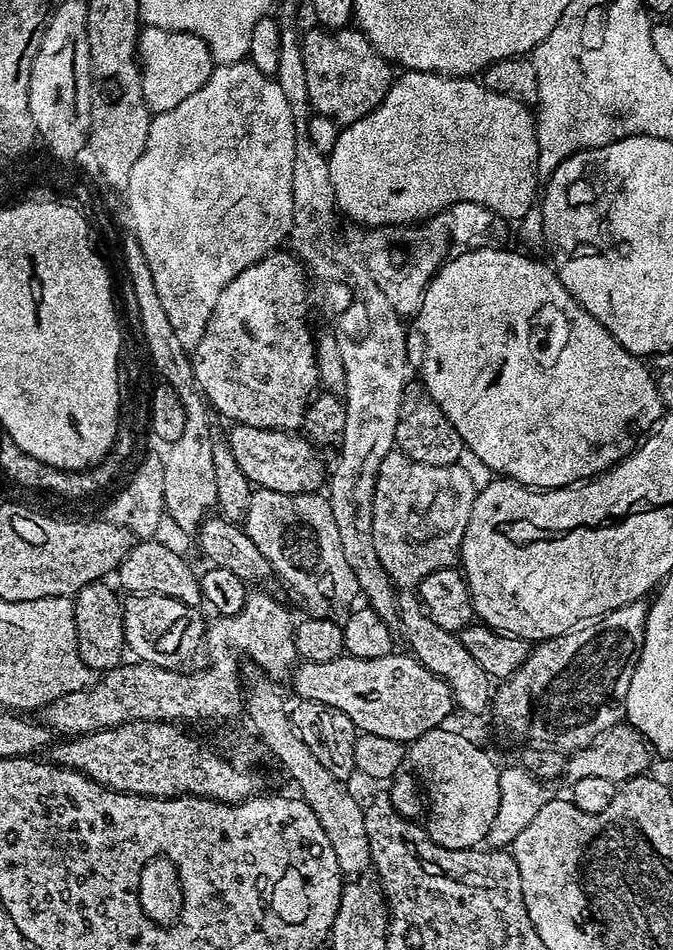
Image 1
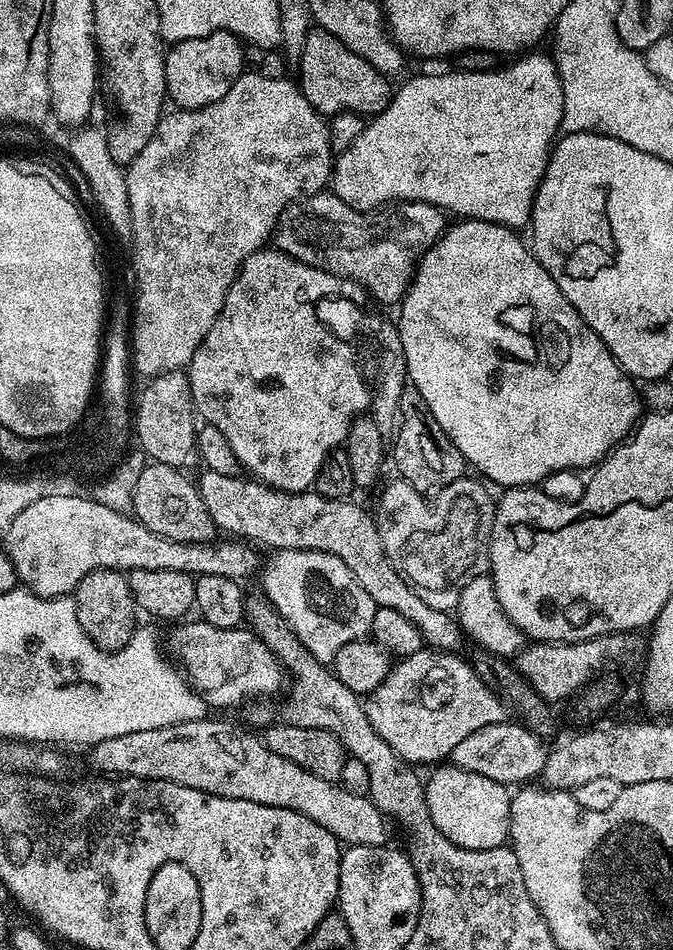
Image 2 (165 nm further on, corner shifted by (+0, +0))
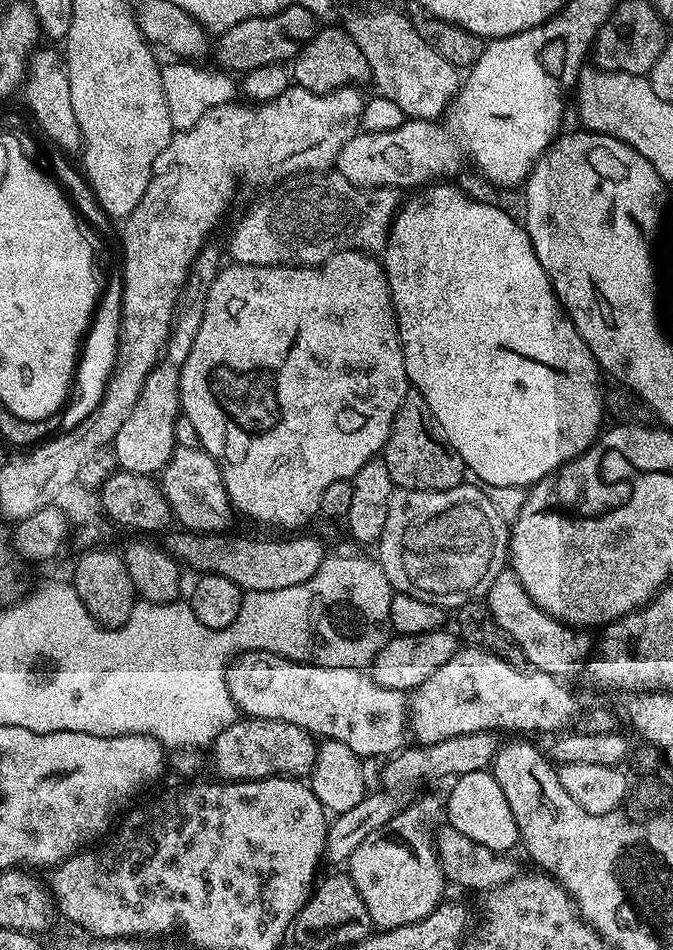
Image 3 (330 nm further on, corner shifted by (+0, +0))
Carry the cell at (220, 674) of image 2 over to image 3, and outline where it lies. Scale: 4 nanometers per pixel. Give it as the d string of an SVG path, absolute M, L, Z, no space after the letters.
M257 650L241 652L233 656L226 670L226 686L230 690L230 698L237 709L245 717L257 720L270 718L282 722L294 722L294 726L302 726L313 737L324 740L337 740L361 758L367 756L391 757L405 747L410 736L408 727L409 697L398 690L386 690L386 686L378 686L367 671L346 666L318 666L302 664L298 660L290 660L286 656L276 656L273 652Z

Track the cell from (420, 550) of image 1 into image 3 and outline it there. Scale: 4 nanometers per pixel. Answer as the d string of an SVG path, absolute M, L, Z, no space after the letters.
M465 482L450 490L437 492L393 487L386 510L385 526L378 541L378 563L386 574L389 586L396 592L405 592L414 598L422 598L438 605L459 606L473 599L475 592L472 591L479 586L484 575L487 577L493 571L492 563L496 556L502 562L508 560L510 532L506 521L498 516L493 503L486 498L483 487L471 483Z

